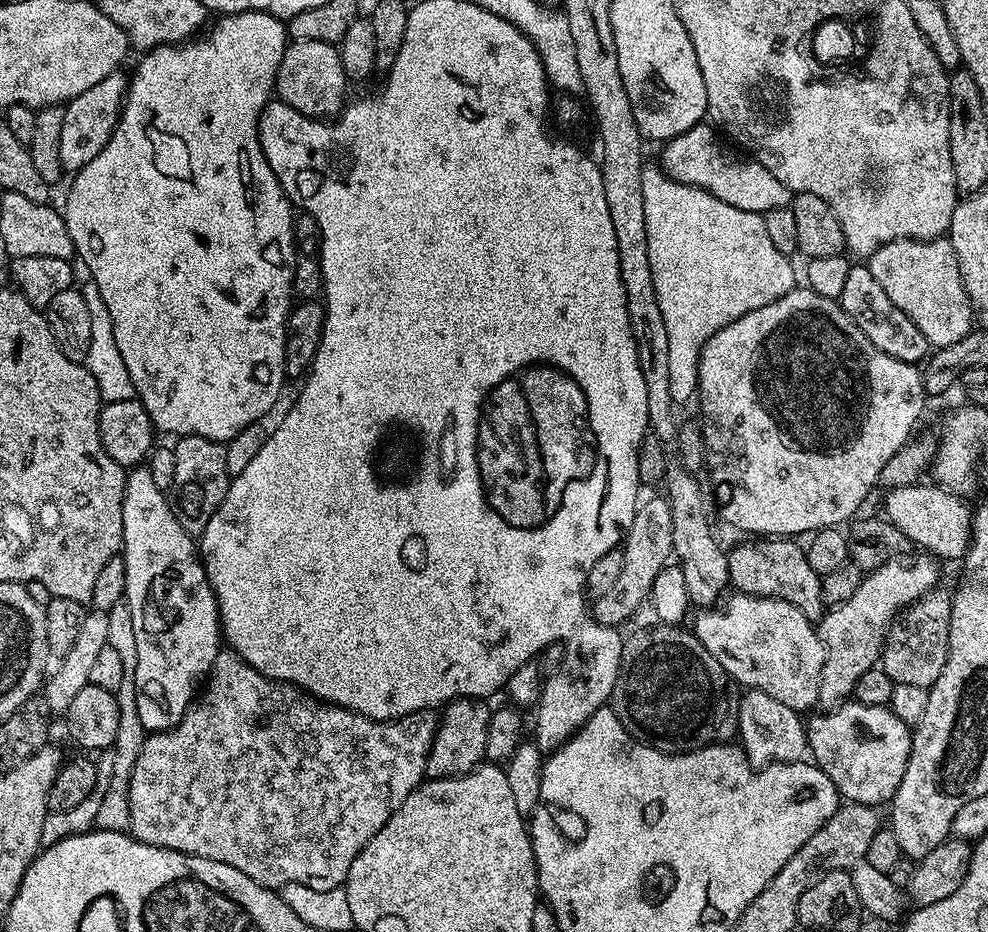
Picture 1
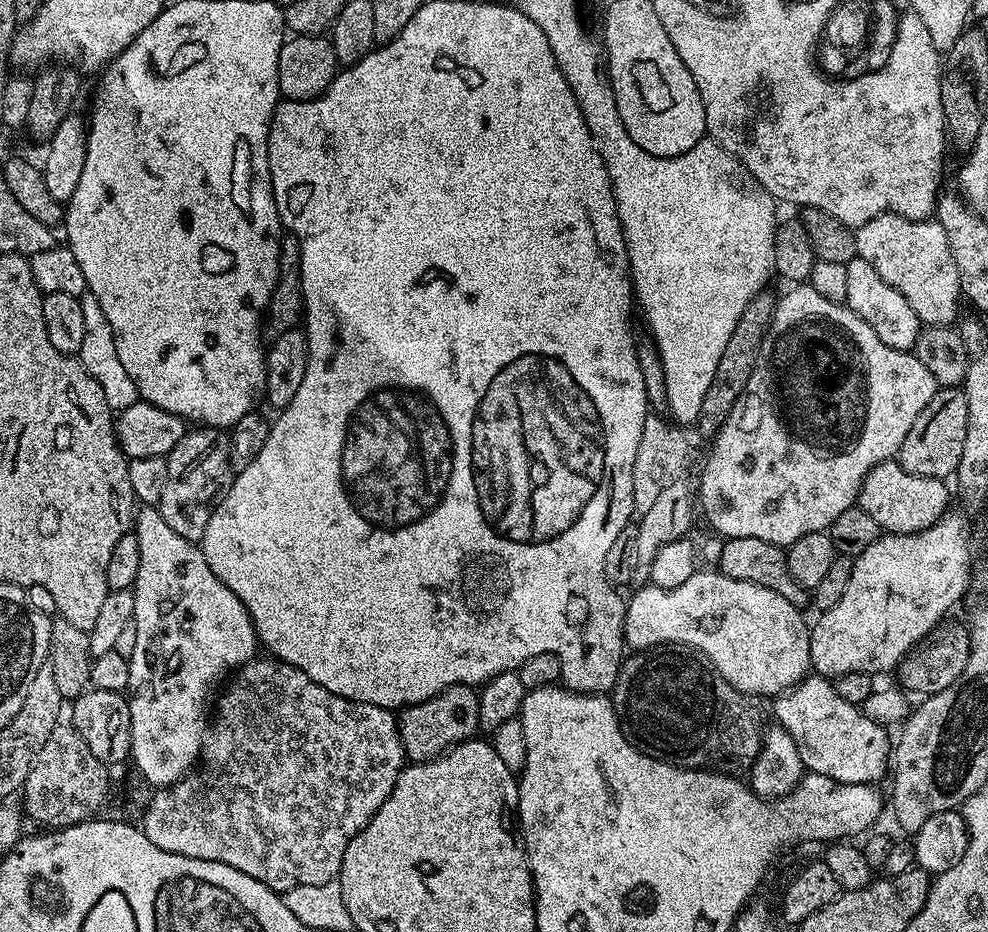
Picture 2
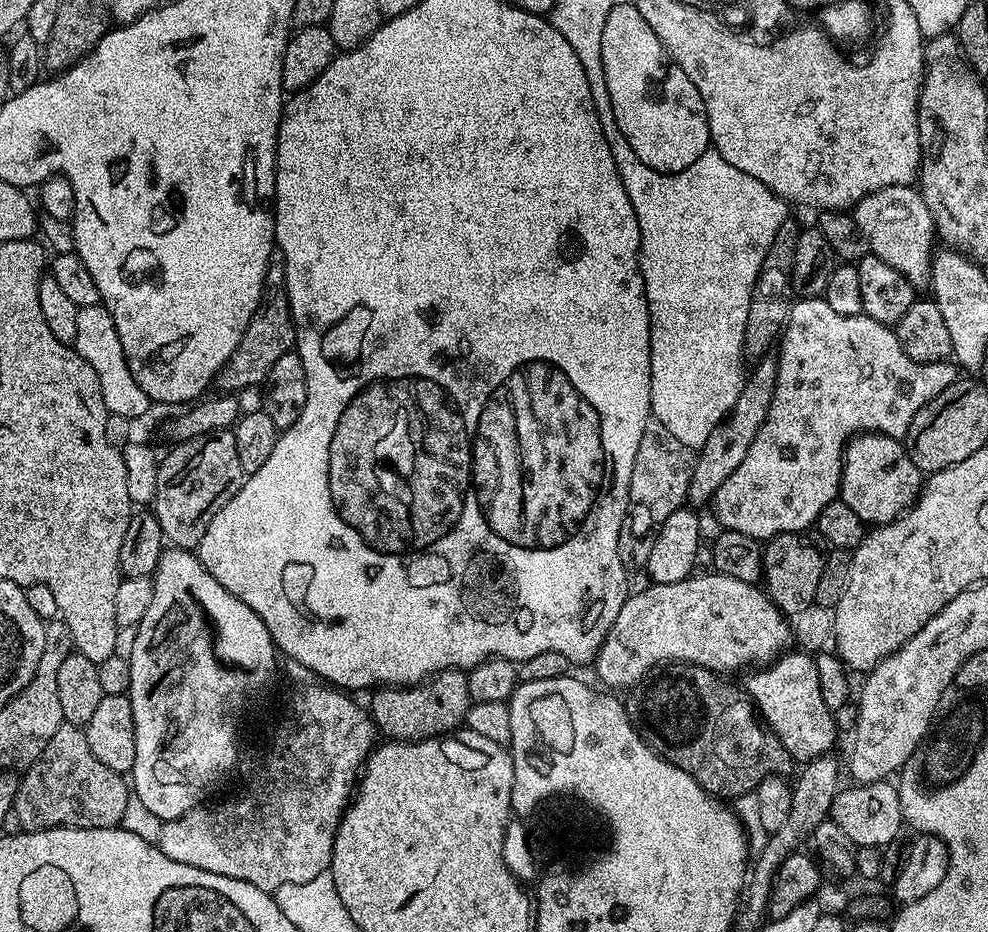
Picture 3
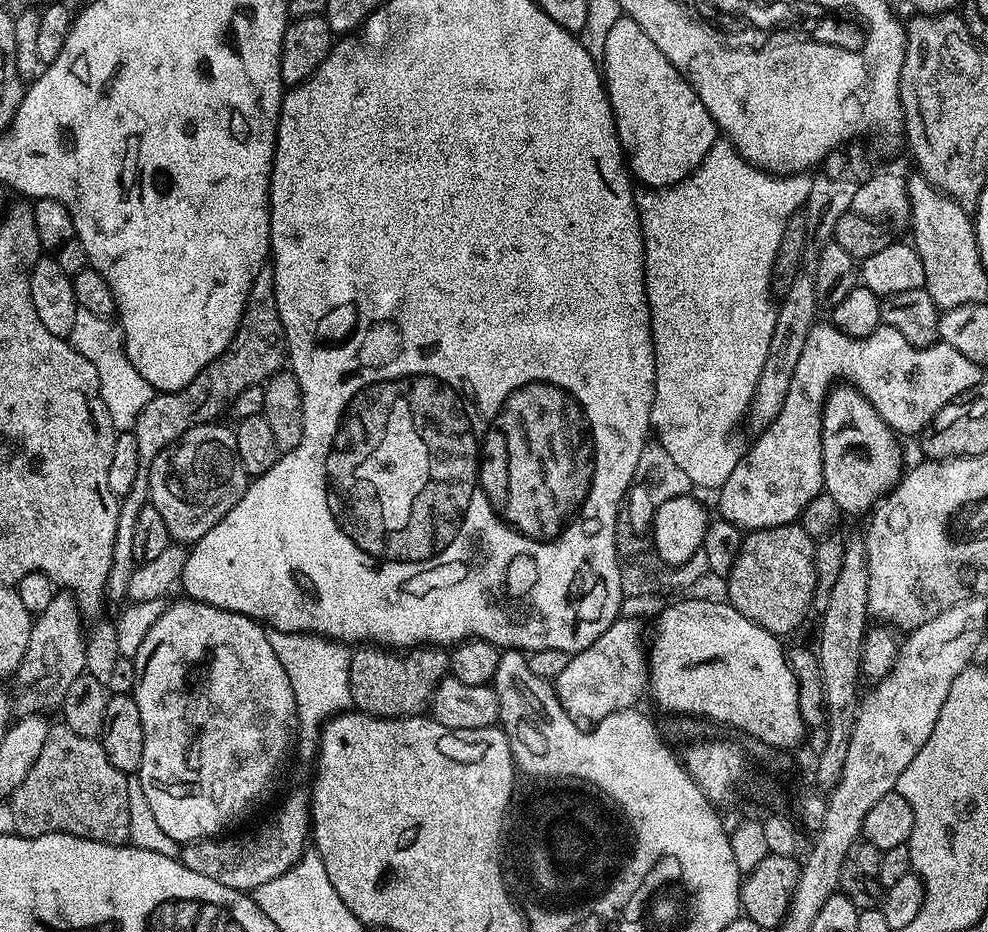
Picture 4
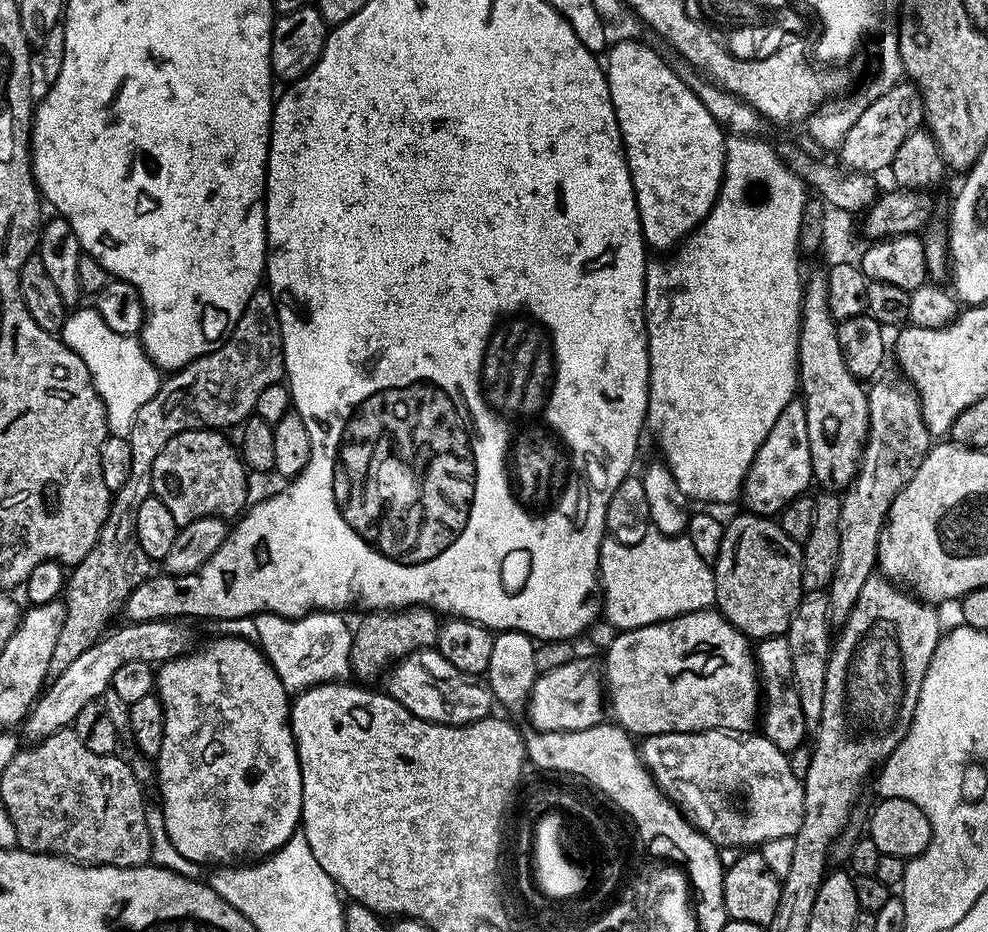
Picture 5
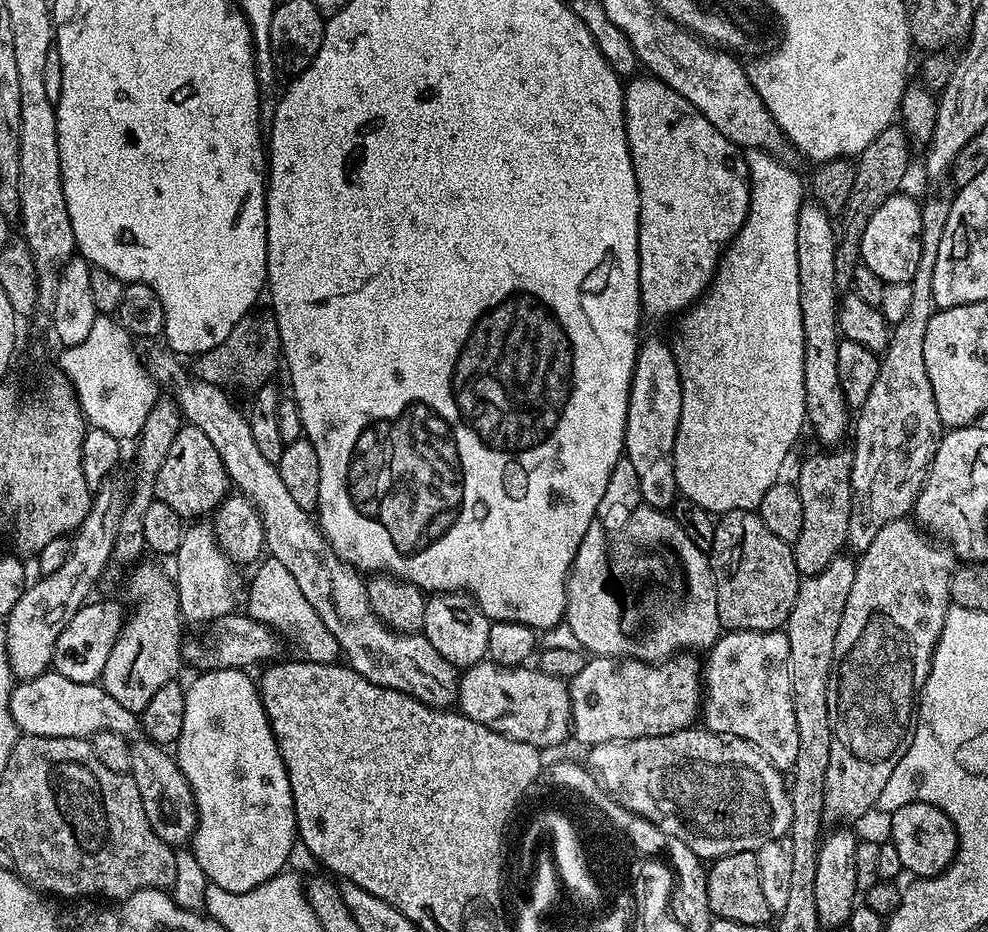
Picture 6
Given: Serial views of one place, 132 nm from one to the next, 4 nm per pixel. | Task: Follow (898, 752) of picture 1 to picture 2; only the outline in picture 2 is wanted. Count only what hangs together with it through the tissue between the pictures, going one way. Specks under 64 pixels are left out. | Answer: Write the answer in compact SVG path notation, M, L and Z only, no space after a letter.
M809 674L800 683L795 684L783 696L775 697L776 720L779 727L794 738L794 746L798 746L798 754L802 758L808 772L817 772L823 776L834 778L843 784L879 785L879 780L889 775L890 761L894 756L894 744L888 741L889 729L872 721L857 705L846 702L846 698L838 698L833 681L827 676Z

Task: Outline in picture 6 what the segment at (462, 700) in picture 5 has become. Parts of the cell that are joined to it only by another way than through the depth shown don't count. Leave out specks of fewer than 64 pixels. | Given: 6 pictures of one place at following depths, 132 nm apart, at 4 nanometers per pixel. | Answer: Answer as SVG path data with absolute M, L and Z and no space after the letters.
M161 346L153 350L146 356L146 367L157 385L173 384L176 387L174 399L177 409L185 421L191 427L202 430L206 438L210 438L210 443L214 445L214 450L218 450L218 458L228 471L228 479L231 487L241 496L254 504L260 511L262 526L264 527L264 546L269 557L278 559L290 570L291 577L298 582L303 595L318 612L319 618L330 630L330 634L337 639L343 659L347 667L353 668L362 678L374 682L374 686L382 686L390 690L398 690L407 696L413 696L418 702L422 702L431 708L448 710L457 703L456 691L460 688L460 677L458 670L430 642L423 634L409 634L407 632L396 632L393 628L387 628L374 614L374 610L368 601L368 589L363 575L352 565L346 563L336 551L330 546L330 542L320 531L320 525L307 512L294 502L294 497L286 490L286 485L282 482L282 474L279 467L271 464L265 456L258 451L258 446L254 442L254 437L250 434L250 422L243 411L240 412L228 401L228 396L223 387L219 384L211 384L205 380L197 380L191 371L188 372L180 364L181 361L167 347Z

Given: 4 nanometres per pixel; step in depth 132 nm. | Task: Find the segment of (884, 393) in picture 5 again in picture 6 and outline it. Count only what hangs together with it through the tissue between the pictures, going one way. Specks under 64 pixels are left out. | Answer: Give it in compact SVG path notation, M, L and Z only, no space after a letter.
M947 183L940 184L937 188L932 188L925 194L924 200L920 204L920 213L922 214L922 254L918 254L918 270L914 270L914 278L910 284L910 310L906 310L906 318L902 318L902 322L891 325L890 335L888 338L888 349L880 356L880 369L878 370L878 378L874 378L874 386L870 386L870 395L866 398L866 402L858 410L857 418L854 420L854 436L856 432L856 441L850 445L852 453L852 509L850 510L850 530L848 531L847 547L853 553L859 554L866 550L866 546L870 546L870 542L874 542L877 534L890 526L890 522L905 519L915 509L916 499L922 490L924 481L928 478L928 468L932 464L934 454L940 445L942 435L942 425L940 415L938 414L938 406L934 398L934 390L932 389L932 379L930 374L926 374L926 354L922 354L922 350L926 347L926 326L930 322L930 318L936 315L938 309L934 298L932 297L932 283L934 282L934 262L938 262L938 246L942 243L942 234L946 230L946 218L950 218L950 210L952 209L953 189Z

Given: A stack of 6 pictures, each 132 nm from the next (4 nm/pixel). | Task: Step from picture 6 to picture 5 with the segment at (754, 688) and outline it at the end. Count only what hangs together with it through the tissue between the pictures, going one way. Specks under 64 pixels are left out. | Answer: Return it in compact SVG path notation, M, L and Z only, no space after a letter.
M787 635L771 636L759 641L755 645L754 655L762 689L762 735L774 742L778 750L790 753L806 744L810 726L802 714L802 702L798 698L794 682L794 662L790 662L790 642Z

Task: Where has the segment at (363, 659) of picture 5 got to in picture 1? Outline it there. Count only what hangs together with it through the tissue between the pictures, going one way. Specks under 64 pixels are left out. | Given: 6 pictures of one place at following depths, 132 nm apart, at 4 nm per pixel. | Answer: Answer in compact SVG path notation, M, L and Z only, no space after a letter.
M464 696L454 700L443 709L439 717L434 742L426 758L425 777L430 780L441 780L451 776L465 776L486 760L486 726L490 726L493 709L488 708L489 701L474 696Z

